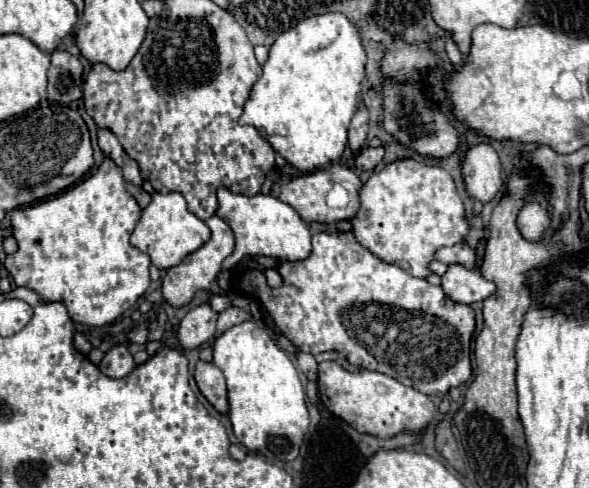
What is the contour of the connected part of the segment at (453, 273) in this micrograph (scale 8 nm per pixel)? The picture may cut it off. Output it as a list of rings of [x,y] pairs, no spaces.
[[[450,265],[448,271],[442,275],[440,287],[454,303],[466,305],[484,301],[496,291],[496,285],[492,281],[486,281],[478,271],[466,269],[462,265]]]

